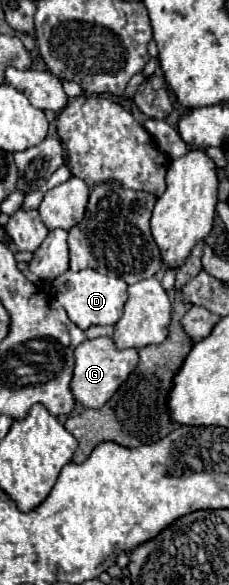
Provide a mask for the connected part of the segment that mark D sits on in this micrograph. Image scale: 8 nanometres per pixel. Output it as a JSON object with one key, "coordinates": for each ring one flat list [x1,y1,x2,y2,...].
{"coordinates":[[66,270,62,276,58,276,54,280,54,290,56,290,56,300,58,304,66,310,68,318,80,328,80,330,88,330,94,324,102,324,102,326,114,326,118,322,118,318,122,316,124,304,128,300,126,294,126,282,120,278,112,278,106,274,100,274,96,270,80,270,80,272,72,272]]}

